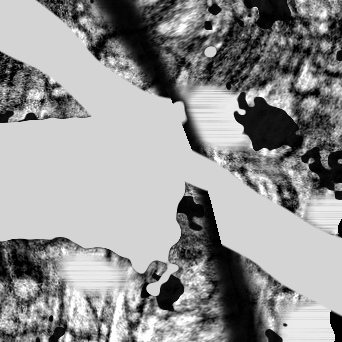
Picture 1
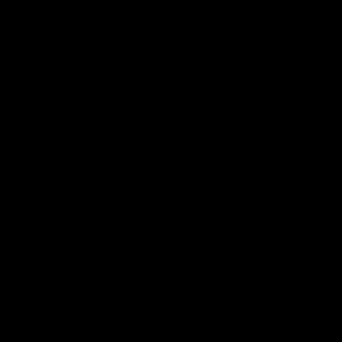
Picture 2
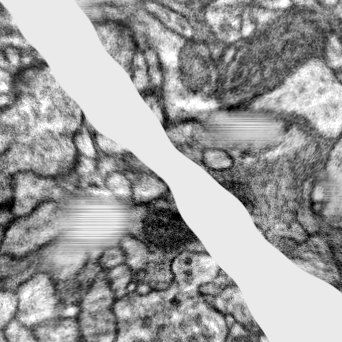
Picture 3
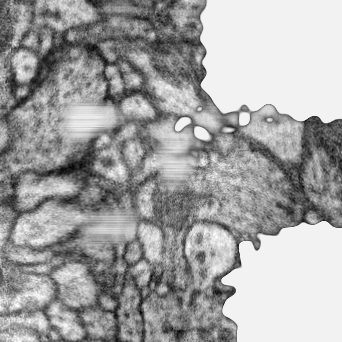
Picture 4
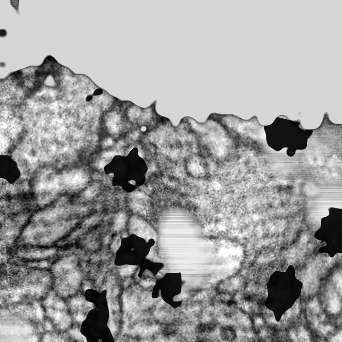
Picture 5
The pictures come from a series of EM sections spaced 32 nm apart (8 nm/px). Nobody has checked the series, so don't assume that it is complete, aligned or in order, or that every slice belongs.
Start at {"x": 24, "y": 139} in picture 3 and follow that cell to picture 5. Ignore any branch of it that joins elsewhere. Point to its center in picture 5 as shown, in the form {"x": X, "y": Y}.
{"x": 63, "y": 117}

